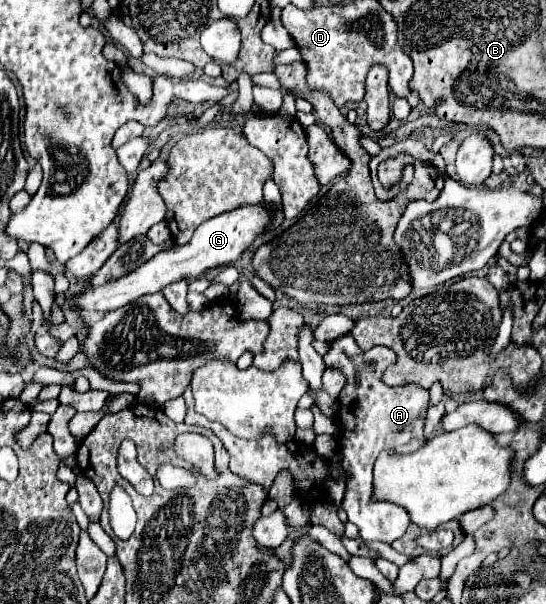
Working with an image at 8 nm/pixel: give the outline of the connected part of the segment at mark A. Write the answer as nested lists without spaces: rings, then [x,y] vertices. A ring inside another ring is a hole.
[[[341,336],[329,344],[327,354],[323,356],[325,366],[331,370],[339,370],[347,376],[347,385],[339,394],[339,410],[335,412],[333,420],[337,424],[337,450],[341,466],[347,474],[345,496],[343,496],[343,510],[347,518],[359,526],[363,540],[379,540],[391,544],[393,540],[401,538],[409,526],[409,512],[393,504],[389,500],[373,500],[373,462],[383,450],[393,450],[397,454],[411,454],[421,444],[425,444],[423,426],[425,414],[429,408],[429,392],[419,384],[405,384],[397,388],[389,388],[381,382],[383,372],[397,362],[393,350],[385,346],[373,346],[369,352],[359,352],[359,346],[353,344],[353,336]],[[363,362],[375,362],[375,372],[365,372]]]

